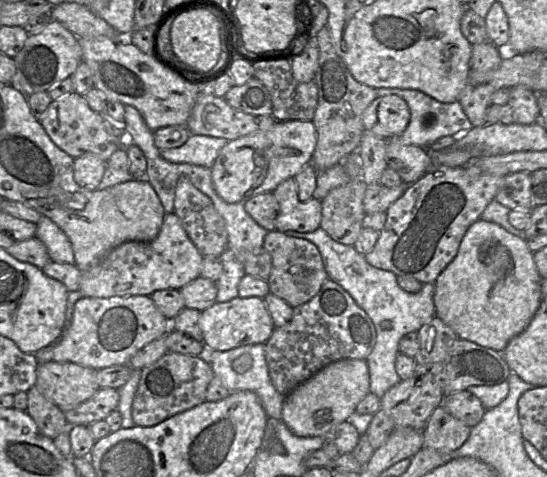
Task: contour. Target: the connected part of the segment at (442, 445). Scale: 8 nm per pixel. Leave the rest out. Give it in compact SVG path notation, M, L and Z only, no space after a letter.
M443 405L434 409L424 431L424 447L453 453L468 439L471 427L452 416Z

